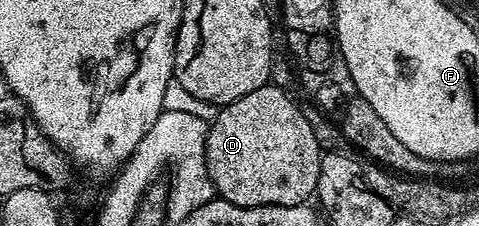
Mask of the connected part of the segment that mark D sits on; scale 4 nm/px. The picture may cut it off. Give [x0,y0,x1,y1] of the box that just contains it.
[206,85,324,206]

